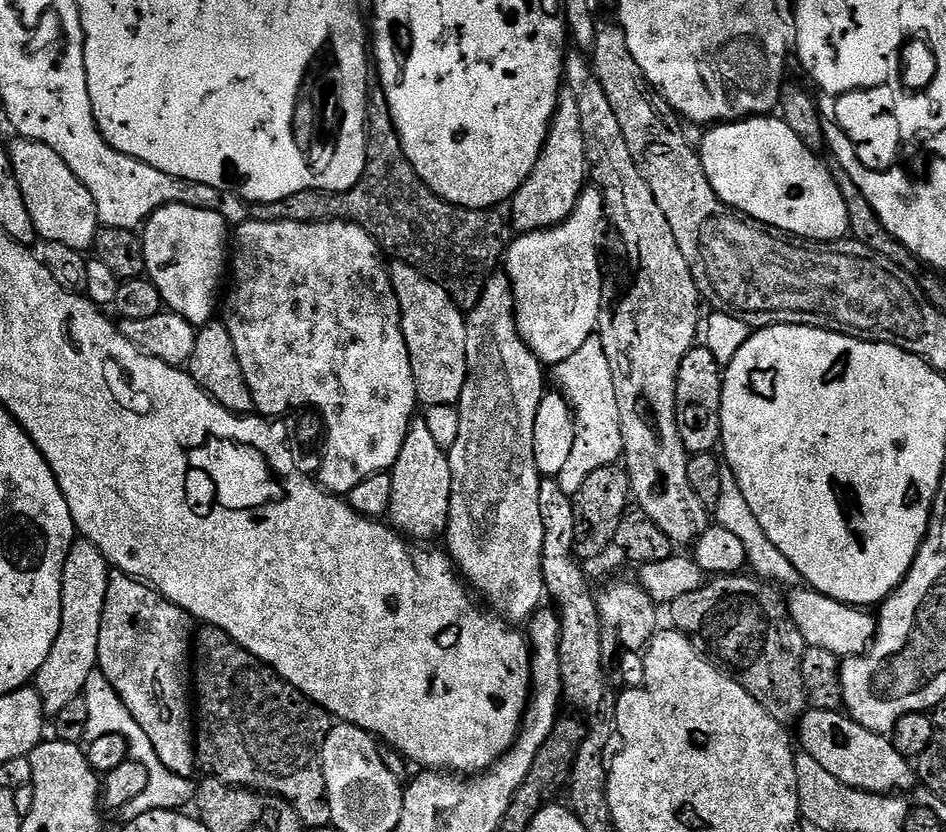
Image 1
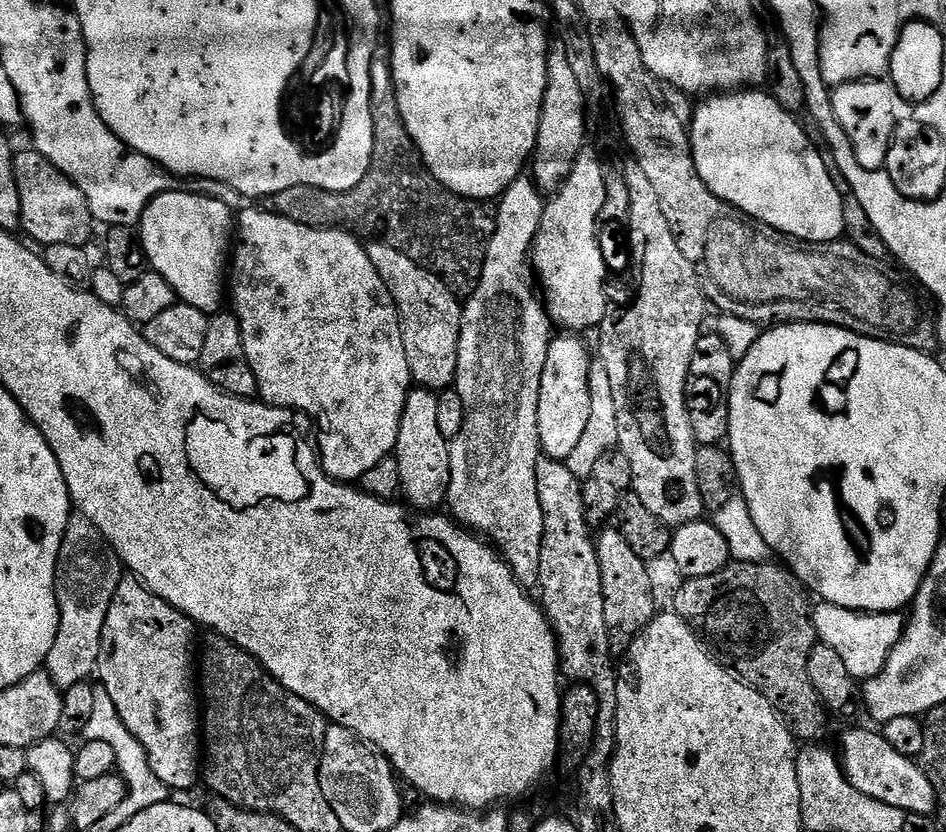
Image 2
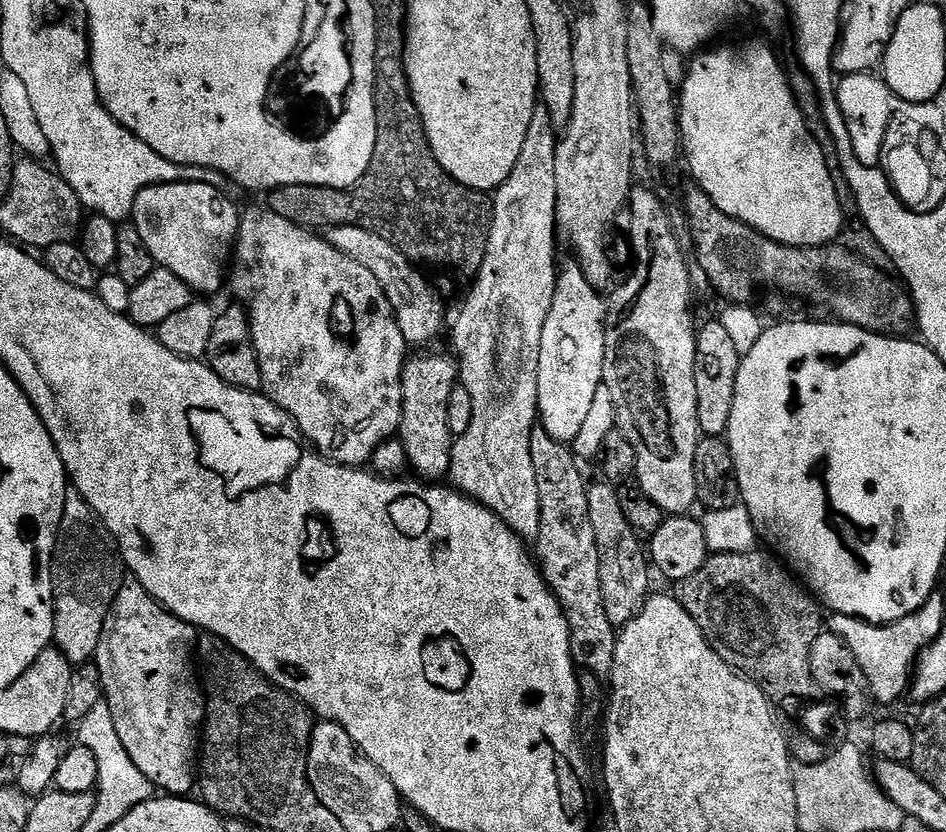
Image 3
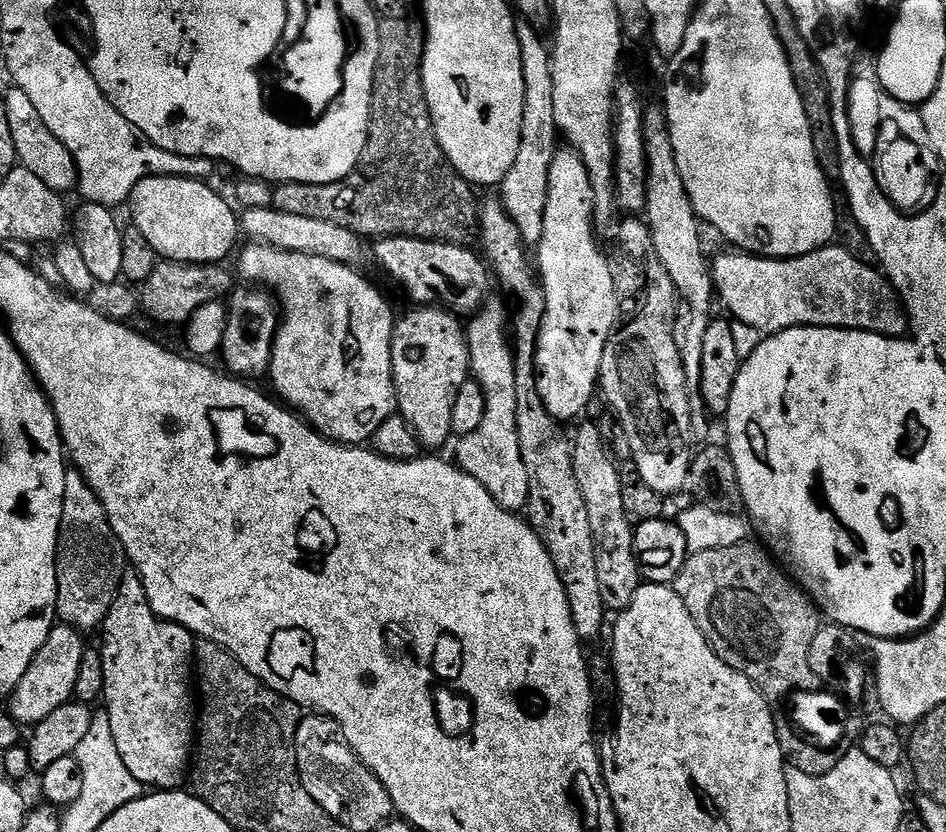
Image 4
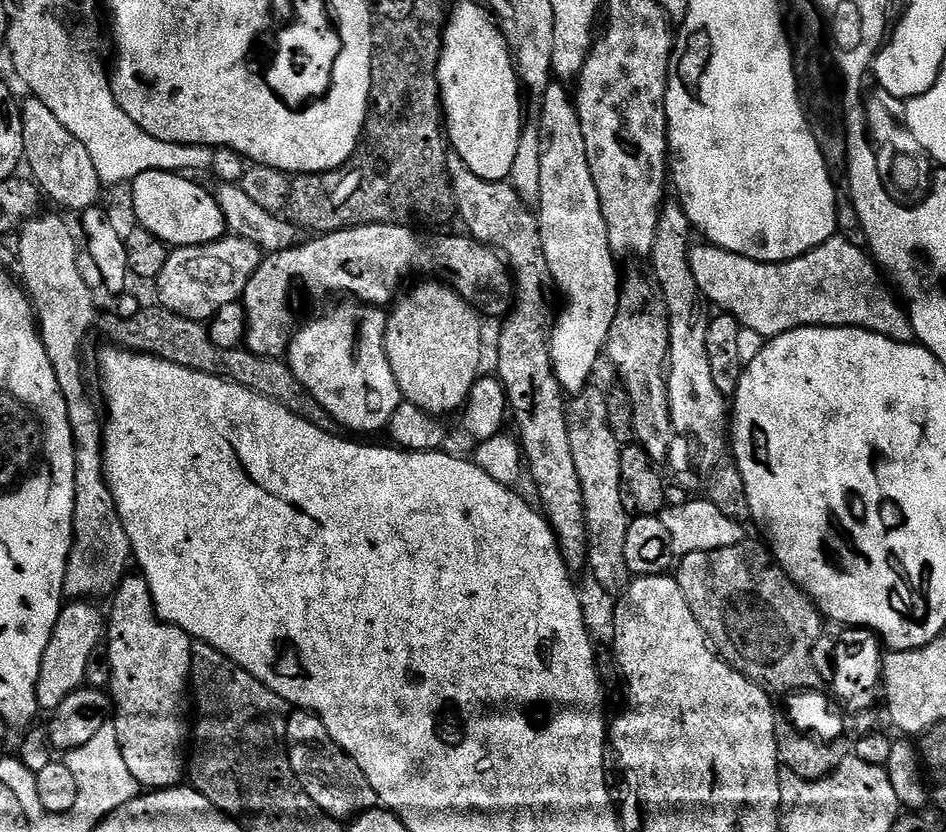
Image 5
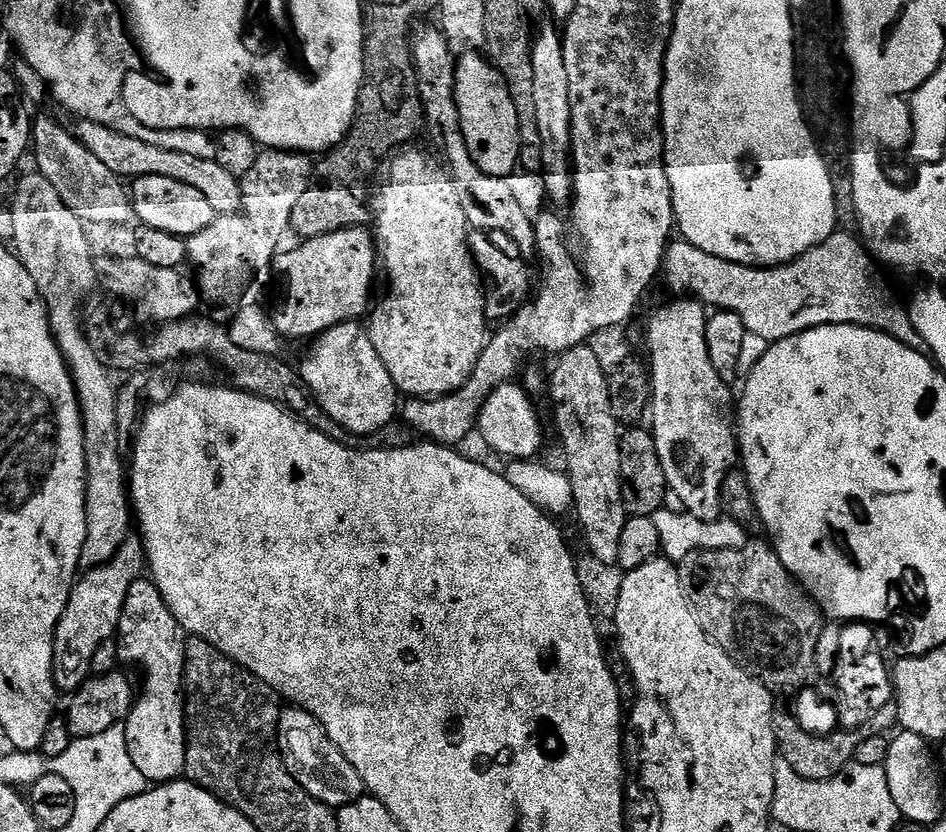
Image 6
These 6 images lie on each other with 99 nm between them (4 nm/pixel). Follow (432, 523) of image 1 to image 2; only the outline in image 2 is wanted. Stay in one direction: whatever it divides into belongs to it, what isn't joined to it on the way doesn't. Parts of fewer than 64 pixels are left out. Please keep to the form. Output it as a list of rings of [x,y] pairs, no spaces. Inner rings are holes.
[[[413,387],[402,410],[402,422],[398,426],[398,442],[394,453],[398,462],[398,474],[402,474],[400,490],[403,499],[413,509],[436,510],[439,509],[436,508],[439,504],[443,505],[447,501],[450,486],[449,443],[442,430],[438,430],[437,393],[431,388]]]

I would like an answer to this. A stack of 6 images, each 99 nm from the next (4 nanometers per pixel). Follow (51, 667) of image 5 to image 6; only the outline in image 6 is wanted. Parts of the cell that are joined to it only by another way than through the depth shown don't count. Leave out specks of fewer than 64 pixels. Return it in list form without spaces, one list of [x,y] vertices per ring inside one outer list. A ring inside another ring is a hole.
[[[129,535],[128,540],[122,542],[118,554],[114,554],[114,558],[110,558],[105,564],[97,564],[89,567],[85,572],[88,573],[85,576],[83,573],[73,583],[72,593],[66,602],[66,610],[62,610],[62,618],[58,622],[56,633],[54,634],[52,680],[56,683],[57,689],[64,694],[71,694],[77,688],[81,688],[84,685],[85,680],[90,675],[94,650],[98,650],[98,646],[102,646],[102,642],[106,642],[115,637],[116,627],[122,616],[122,606],[125,602],[126,590],[130,588],[135,580],[141,579],[146,572],[144,541],[140,539],[139,535]]]

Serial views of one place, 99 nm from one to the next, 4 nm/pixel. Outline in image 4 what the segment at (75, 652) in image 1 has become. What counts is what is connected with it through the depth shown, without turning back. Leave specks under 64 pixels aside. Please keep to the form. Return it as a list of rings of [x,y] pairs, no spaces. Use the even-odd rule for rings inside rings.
[[[69,471],[62,502],[60,537],[56,547],[57,617],[63,623],[79,628],[81,633],[89,634],[95,628],[97,631],[110,614],[110,606],[114,606],[114,598],[118,594],[124,573],[129,568],[128,556],[110,526],[98,494],[94,494],[80,471]]]

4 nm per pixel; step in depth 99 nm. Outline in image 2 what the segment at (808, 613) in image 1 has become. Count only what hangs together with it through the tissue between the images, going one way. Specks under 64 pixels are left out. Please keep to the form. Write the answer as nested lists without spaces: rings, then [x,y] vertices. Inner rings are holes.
[[[823,602],[812,608],[812,625],[817,641],[835,650],[846,662],[846,670],[857,682],[874,678],[886,666],[894,646],[904,634],[906,620],[903,615],[891,612],[855,612],[842,606]]]

